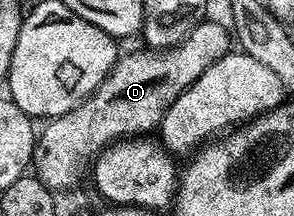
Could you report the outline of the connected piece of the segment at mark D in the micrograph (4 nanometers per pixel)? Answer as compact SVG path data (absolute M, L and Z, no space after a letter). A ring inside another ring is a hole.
M201 22L186 39L173 48L141 47L141 52L128 52L117 59L107 78L92 91L92 95L66 114L49 119L44 133L34 144L34 168L49 186L69 185L74 174L76 156L95 157L101 148L119 138L136 136L159 129L162 118L177 98L218 58L228 55L234 40L221 26Z

